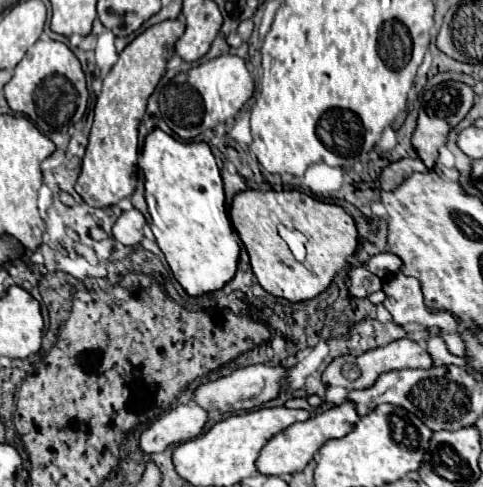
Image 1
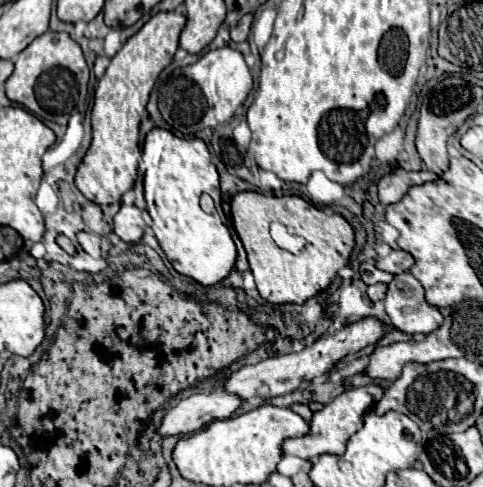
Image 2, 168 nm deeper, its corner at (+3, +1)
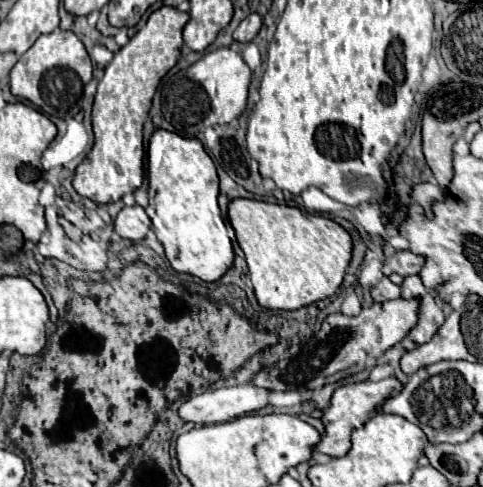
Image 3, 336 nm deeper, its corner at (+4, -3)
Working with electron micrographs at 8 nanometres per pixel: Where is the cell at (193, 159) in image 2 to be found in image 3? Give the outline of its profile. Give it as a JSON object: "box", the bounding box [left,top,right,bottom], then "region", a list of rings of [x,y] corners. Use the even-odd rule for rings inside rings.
{"box":[145,130,233,282],"region":[[[155,130],[147,148],[147,178],[149,204],[145,210],[173,270],[197,276],[205,282],[219,280],[233,266],[233,246],[217,204],[219,178],[215,172],[215,164],[203,150],[203,144],[197,138],[181,138],[167,130]]]}

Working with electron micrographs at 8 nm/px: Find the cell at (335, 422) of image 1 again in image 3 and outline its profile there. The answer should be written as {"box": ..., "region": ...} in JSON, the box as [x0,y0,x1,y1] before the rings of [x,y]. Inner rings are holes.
{"box":[313,378,401,456],"region":[[[385,378],[379,382],[357,382],[357,384],[347,384],[341,386],[333,392],[331,398],[331,406],[329,412],[323,414],[323,426],[325,426],[325,436],[321,438],[319,444],[313,446],[313,452],[321,452],[327,456],[345,456],[351,448],[351,432],[355,428],[361,428],[375,412],[377,408],[391,398],[393,394],[397,394],[401,390],[401,382],[397,378]]]}

